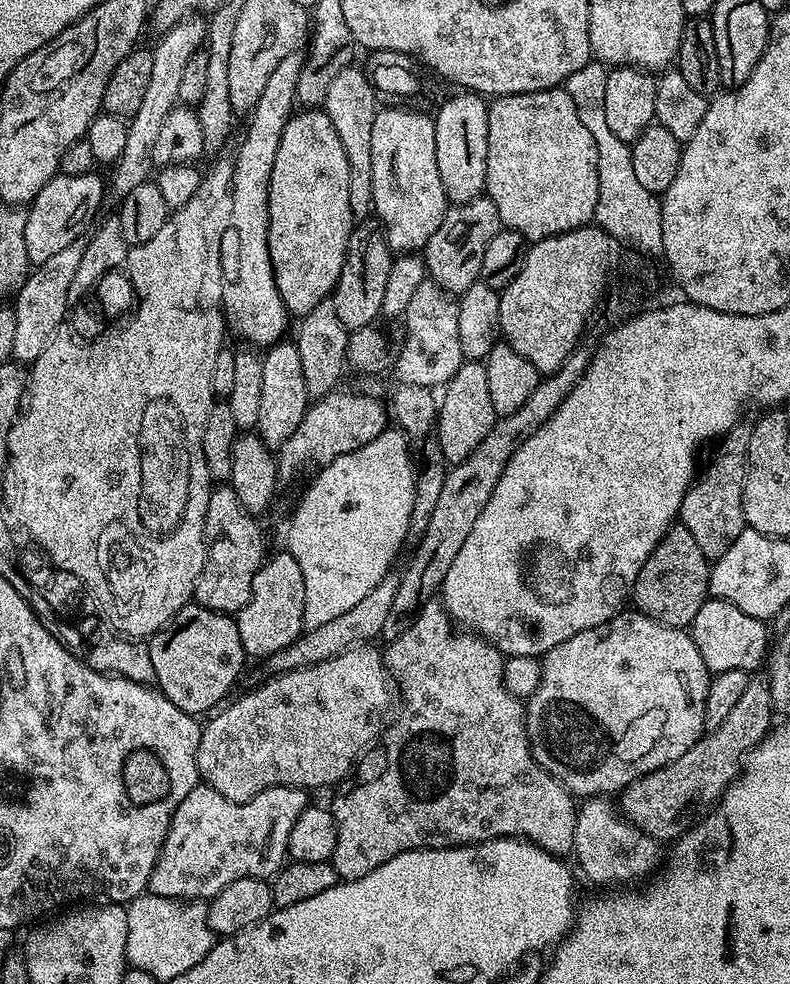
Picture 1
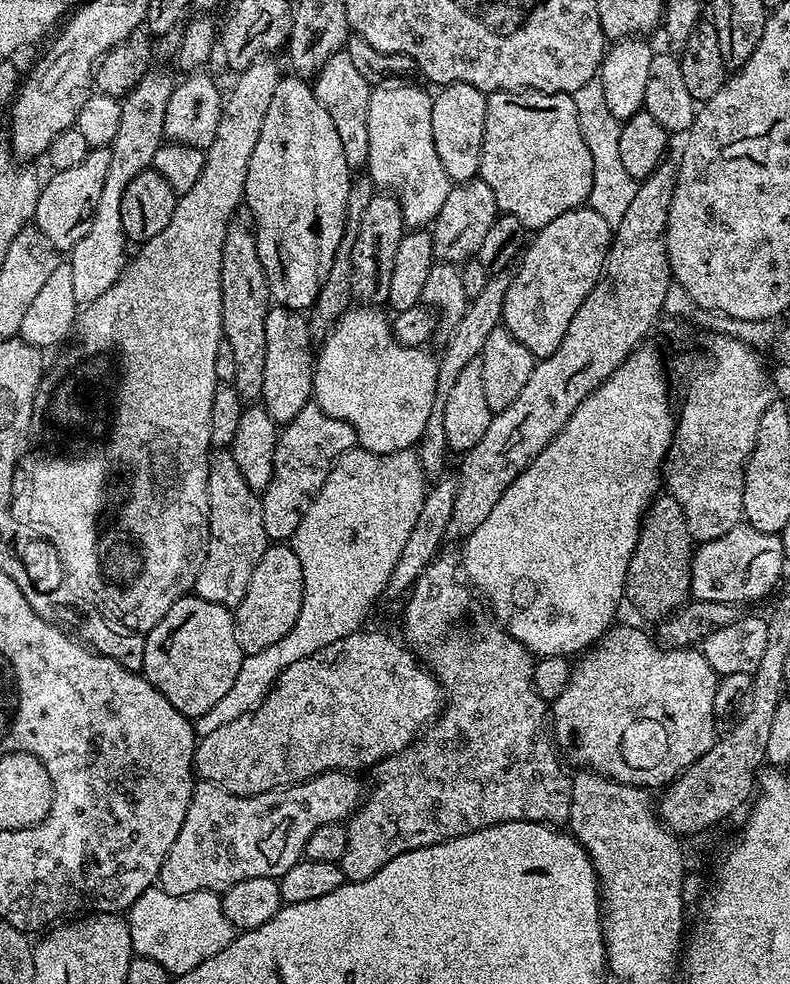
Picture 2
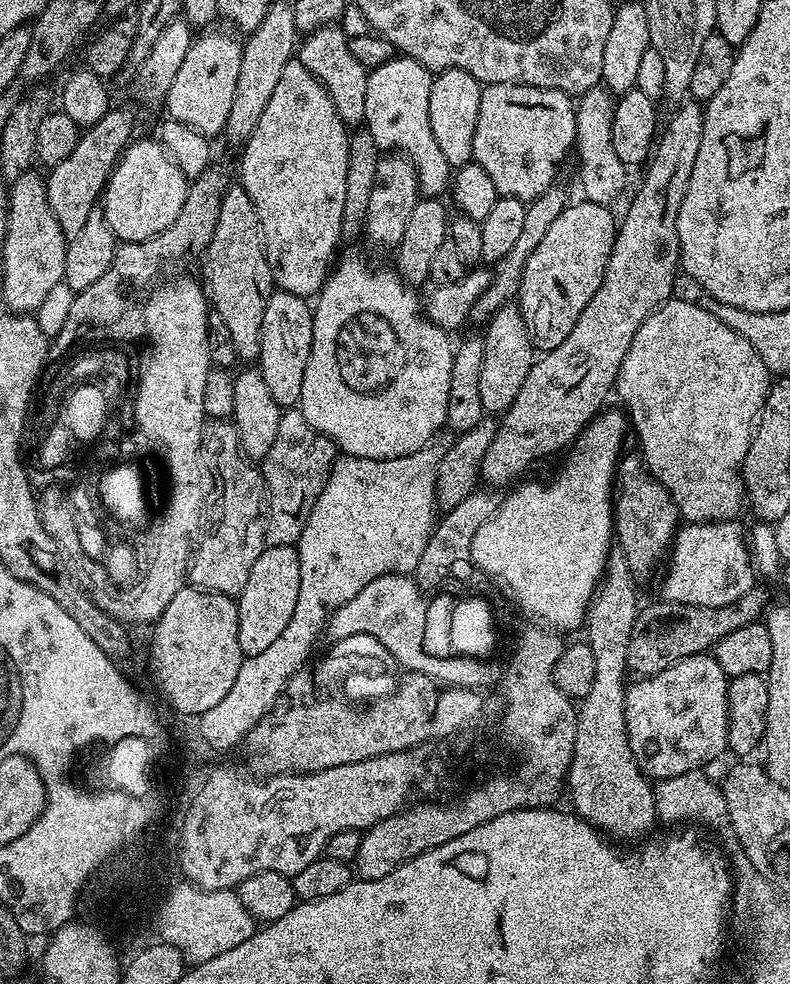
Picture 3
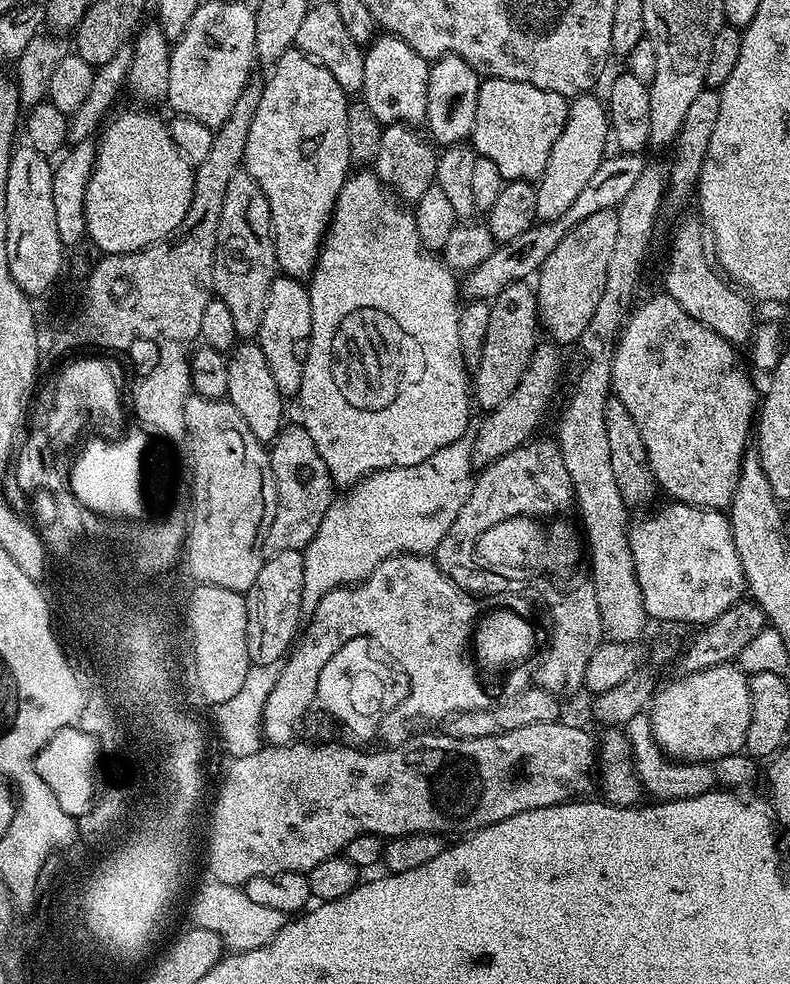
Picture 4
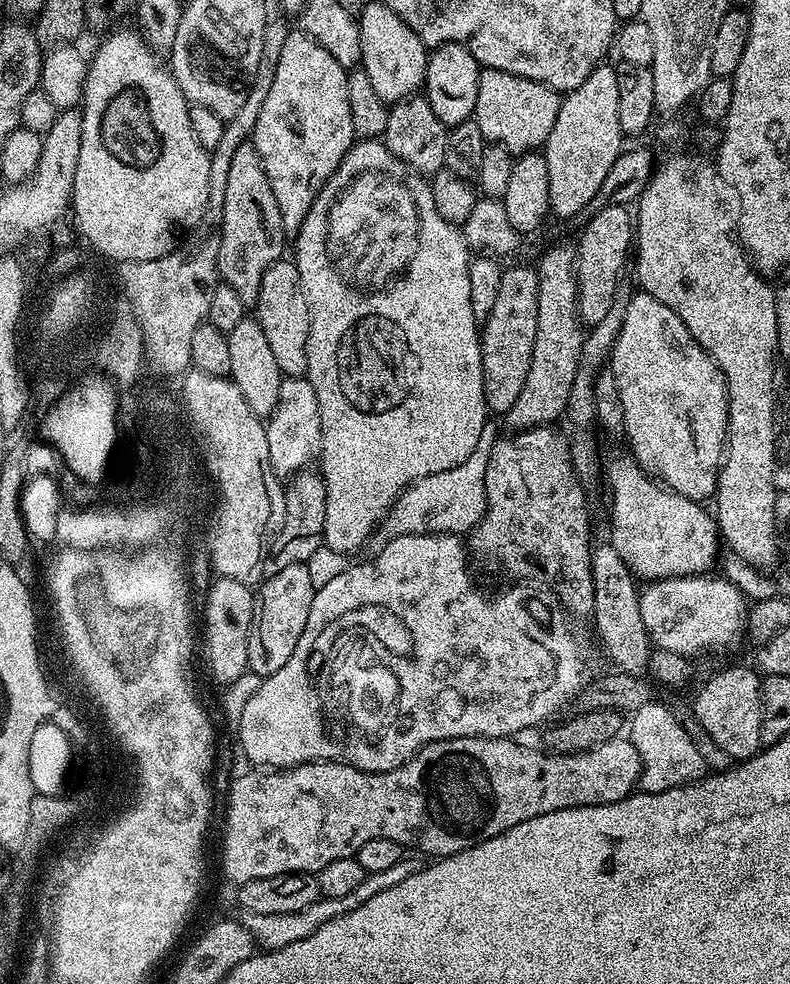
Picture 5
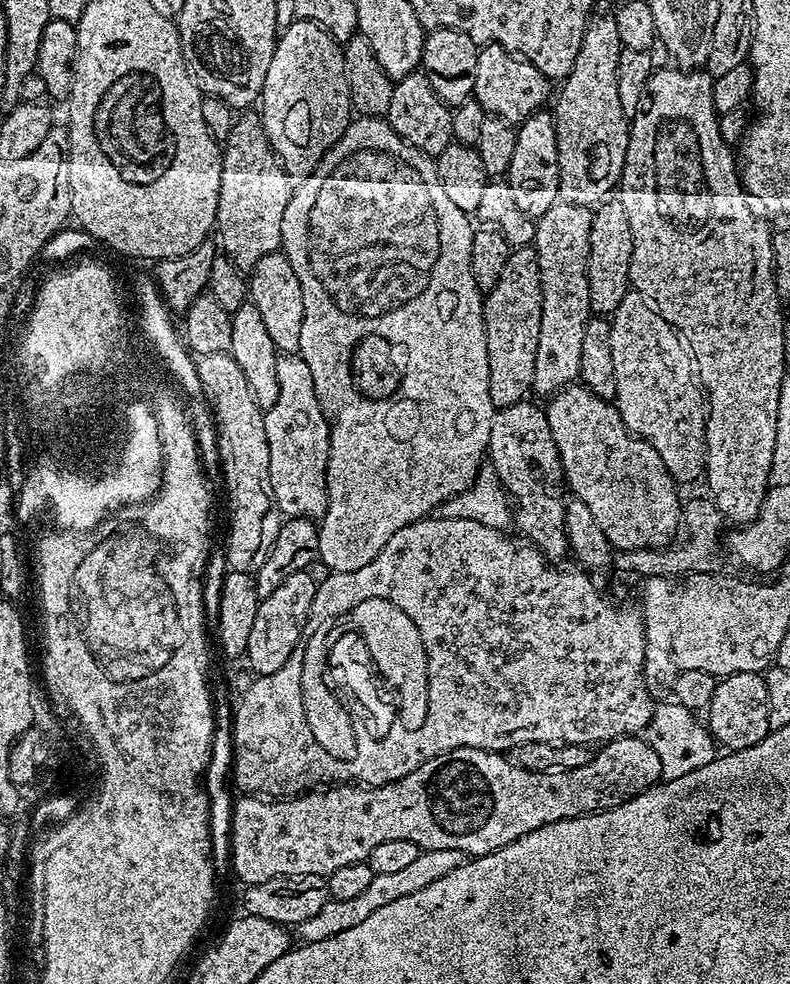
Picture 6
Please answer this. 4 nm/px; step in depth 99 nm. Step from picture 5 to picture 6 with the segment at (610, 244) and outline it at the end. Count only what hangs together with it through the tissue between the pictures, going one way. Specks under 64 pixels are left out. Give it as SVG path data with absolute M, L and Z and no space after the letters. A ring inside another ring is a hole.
M604 202L593 211L590 232L590 258L588 277L590 278L590 302L593 313L610 314L618 310L618 302L630 290L628 271L632 257L632 235L626 210L618 202Z

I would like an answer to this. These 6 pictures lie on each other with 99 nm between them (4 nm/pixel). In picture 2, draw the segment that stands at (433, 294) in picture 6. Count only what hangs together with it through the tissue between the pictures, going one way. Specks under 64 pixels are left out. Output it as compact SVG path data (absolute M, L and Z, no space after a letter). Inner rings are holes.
M352 306L349 307L347 312L341 314L340 319L336 321L315 353L312 369L312 400L330 418L338 418L349 424L356 431L356 442L359 447L371 452L402 452L416 446L426 429L426 422L429 421L430 417L430 408L434 403L435 379L438 378L438 360L435 355L432 357L430 353L423 352L423 347L413 346L411 343L399 345L392 333L389 317L384 317L380 312L383 311L376 306Z

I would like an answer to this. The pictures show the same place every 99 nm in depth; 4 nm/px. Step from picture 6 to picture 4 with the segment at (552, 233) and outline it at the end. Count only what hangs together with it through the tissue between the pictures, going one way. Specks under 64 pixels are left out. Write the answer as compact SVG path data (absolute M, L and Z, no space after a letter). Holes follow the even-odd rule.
M537 343L528 363L528 368L522 374L522 382L518 382L514 394L502 402L502 406L491 409L488 416L480 424L480 429L472 436L472 463L477 469L493 464L498 458L510 454L518 446L533 439L536 427L544 420L548 412L548 403L556 392L560 380L560 352L555 343Z

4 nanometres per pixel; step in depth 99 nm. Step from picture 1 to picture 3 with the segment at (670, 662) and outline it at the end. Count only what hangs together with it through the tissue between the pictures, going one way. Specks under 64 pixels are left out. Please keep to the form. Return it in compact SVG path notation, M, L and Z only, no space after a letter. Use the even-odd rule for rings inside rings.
M701 654L691 656L690 658L682 658L682 662L678 662L674 666L670 666L666 670L662 670L653 676L645 676L637 679L637 684L629 683L624 694L624 713L626 714L626 730L628 731L628 741L630 742L630 750L636 755L636 760L640 763L640 769L644 771L645 776L653 781L664 779L672 779L675 776L686 774L687 771L698 771L707 769L707 764L712 764L720 755L728 752L728 682L730 677L722 670L722 666L718 666L715 655Z

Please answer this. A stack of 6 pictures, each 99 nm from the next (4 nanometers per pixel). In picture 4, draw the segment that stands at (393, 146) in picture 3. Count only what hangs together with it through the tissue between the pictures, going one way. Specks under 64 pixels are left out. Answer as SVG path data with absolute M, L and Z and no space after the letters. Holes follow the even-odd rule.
M380 34L373 39L371 44L367 45L364 65L366 66L366 78L362 89L362 99L364 104L370 106L374 118L378 118L384 126L389 124L419 125L426 114L429 61L423 60L414 50L410 50L410 46L402 42L402 38L391 34Z

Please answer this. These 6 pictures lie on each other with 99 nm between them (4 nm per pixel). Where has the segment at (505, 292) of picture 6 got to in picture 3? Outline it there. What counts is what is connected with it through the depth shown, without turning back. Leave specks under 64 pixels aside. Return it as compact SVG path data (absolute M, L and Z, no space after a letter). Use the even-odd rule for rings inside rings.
M511 302L503 305L489 318L483 329L484 353L482 354L482 375L478 381L478 390L482 397L485 413L503 414L518 398L518 390L522 390L522 382L526 382L526 374L530 374L534 349L532 339L526 330L526 322L520 313L519 303Z

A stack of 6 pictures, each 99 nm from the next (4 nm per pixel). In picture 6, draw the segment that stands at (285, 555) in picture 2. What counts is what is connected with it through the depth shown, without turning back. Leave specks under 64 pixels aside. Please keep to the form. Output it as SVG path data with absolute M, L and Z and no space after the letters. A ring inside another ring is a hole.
M311 571L295 572L274 590L274 594L263 597L258 606L258 614L254 618L254 627L250 629L250 642L246 653L246 661L253 668L256 676L274 674L274 670L282 670L286 666L286 658L294 654L294 646L305 639L304 627L310 614L310 606L314 606L314 594L317 581Z

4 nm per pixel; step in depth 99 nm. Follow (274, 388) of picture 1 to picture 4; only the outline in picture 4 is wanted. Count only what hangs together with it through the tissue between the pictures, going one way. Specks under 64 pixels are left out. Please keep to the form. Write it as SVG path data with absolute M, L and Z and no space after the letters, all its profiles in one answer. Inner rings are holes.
M278 274L270 286L270 294L266 298L266 314L262 314L262 326L258 343L260 349L266 354L266 362L270 365L270 370L274 377L274 382L278 385L278 390L286 398L297 395L302 386L302 374L306 366L308 357L308 340L312 336L312 319L310 318L310 294L307 287L301 281L295 280L293 276Z

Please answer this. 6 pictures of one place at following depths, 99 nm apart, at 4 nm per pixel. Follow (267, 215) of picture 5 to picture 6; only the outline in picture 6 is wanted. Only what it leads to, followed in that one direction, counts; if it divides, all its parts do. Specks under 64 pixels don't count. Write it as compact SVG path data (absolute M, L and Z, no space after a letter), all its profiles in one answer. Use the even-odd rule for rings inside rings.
M241 115L230 130L230 134L222 141L222 151L224 154L222 158L222 186L218 194L214 232L217 237L220 235L218 244L223 255L227 256L237 269L251 270L258 262L258 258L266 258L266 254L275 252L281 247L282 214L286 214L286 206L292 197L294 184L288 173L284 171L284 166L276 157L276 153L273 152L270 142L266 138L264 122L259 115Z

